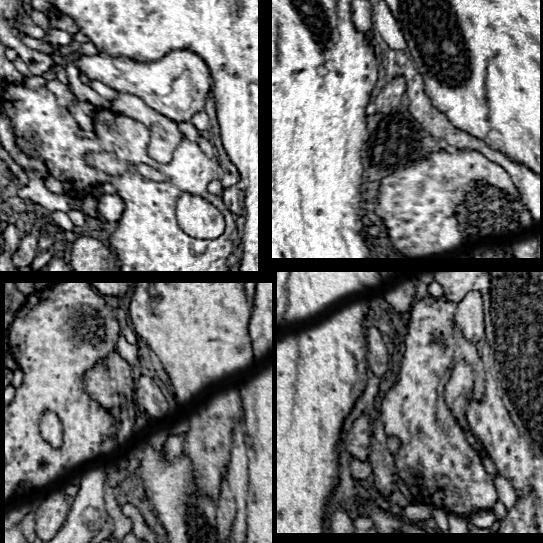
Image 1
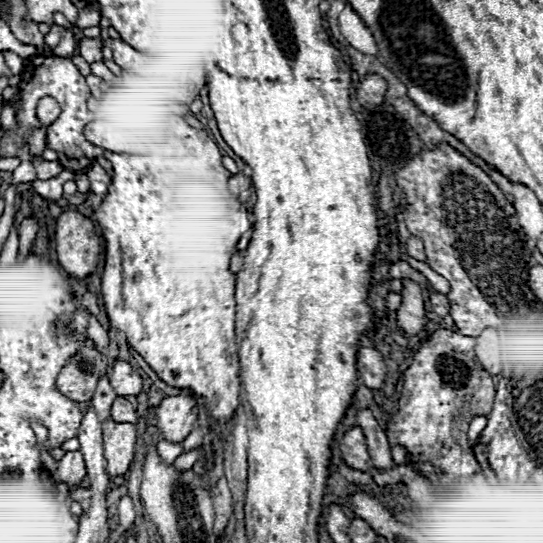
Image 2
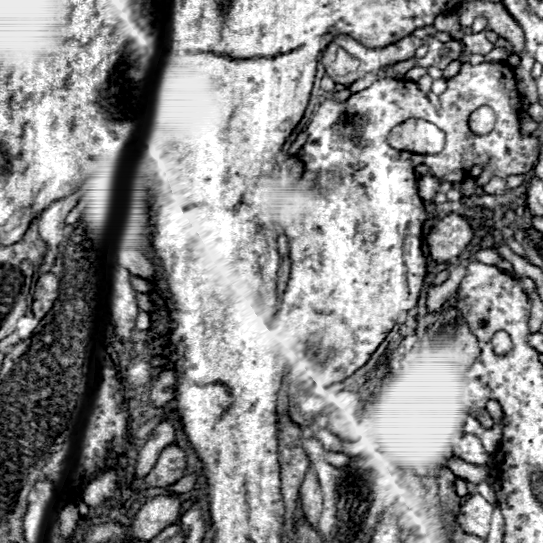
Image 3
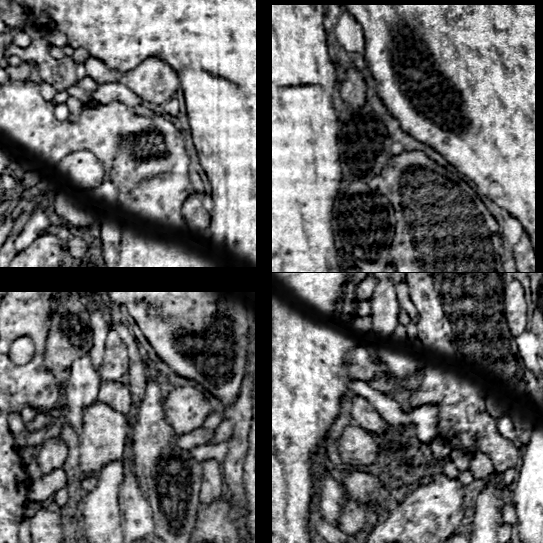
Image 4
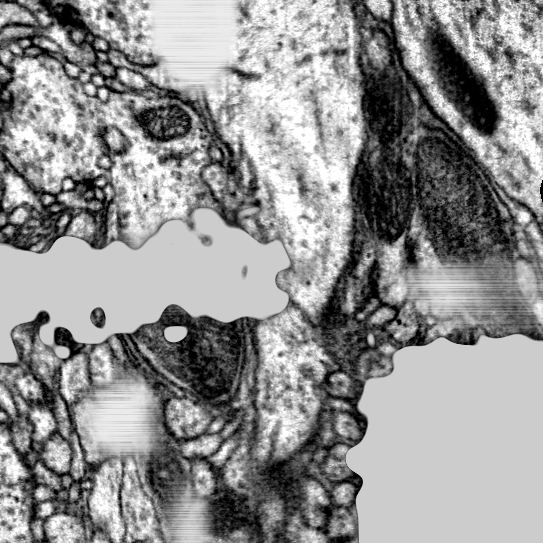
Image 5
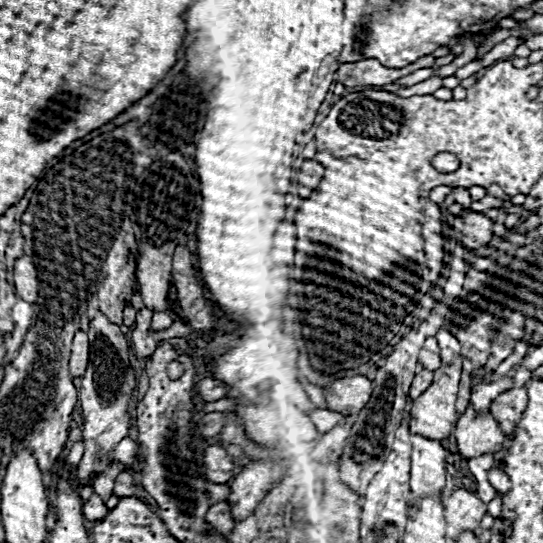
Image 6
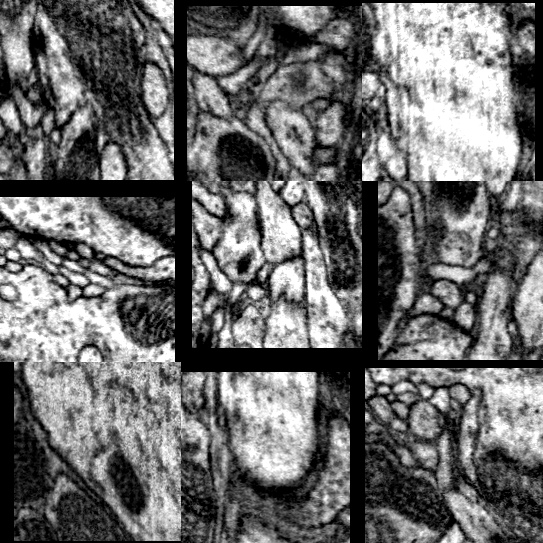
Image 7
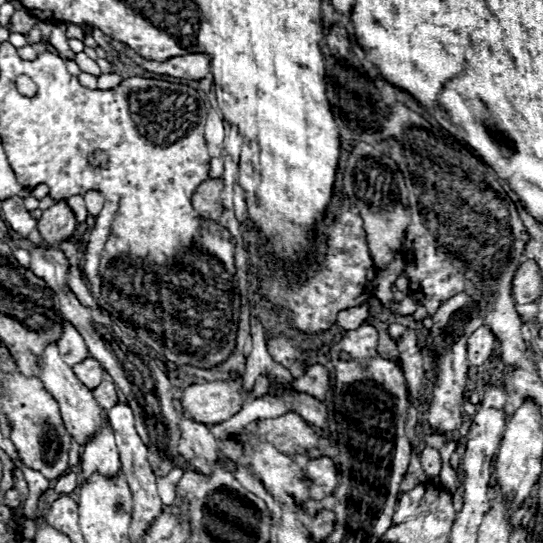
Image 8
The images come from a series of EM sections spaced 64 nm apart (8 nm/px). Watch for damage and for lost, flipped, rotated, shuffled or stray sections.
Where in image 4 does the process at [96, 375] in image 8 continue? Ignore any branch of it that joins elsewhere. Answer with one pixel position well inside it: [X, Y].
[115, 364]

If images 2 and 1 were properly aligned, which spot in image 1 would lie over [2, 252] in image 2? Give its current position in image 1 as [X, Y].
[14, 260]

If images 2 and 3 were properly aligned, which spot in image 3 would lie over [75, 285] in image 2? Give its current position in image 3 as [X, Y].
[446, 267]

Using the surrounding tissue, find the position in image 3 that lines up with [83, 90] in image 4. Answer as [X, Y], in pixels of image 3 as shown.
[419, 67]

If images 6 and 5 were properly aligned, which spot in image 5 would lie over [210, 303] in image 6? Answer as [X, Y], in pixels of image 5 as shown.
[330, 292]

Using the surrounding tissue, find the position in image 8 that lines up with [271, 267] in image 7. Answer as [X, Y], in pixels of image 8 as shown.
[82, 454]

